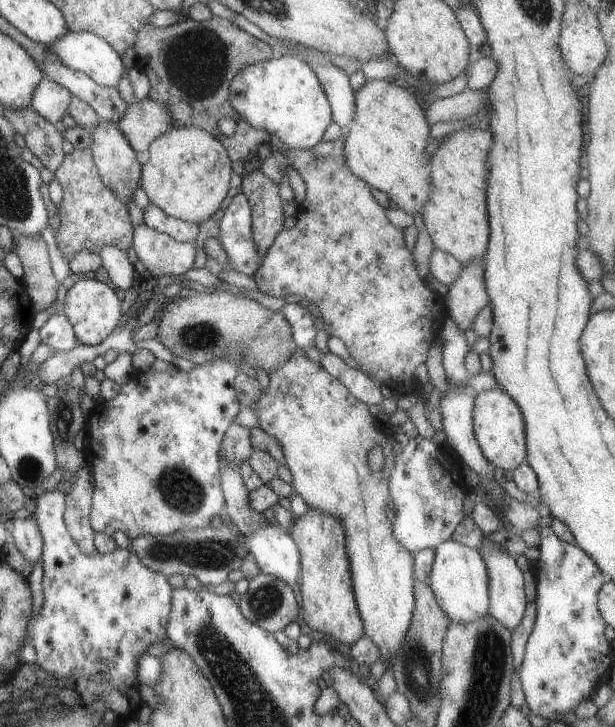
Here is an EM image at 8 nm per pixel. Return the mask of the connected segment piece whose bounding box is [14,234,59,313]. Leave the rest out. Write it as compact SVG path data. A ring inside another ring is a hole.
M15 234L14 242L16 242L14 251L24 269L23 281L28 288L34 313L46 310L54 304L59 285L50 267L46 242L42 236L30 238L24 234Z

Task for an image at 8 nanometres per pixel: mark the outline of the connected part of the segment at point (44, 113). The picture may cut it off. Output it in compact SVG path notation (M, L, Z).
M44 77L34 90L30 106L42 118L56 124L67 114L68 104L72 98L72 93L68 92L66 88Z

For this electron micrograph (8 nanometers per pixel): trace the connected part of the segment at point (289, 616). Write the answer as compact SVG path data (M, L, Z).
M259 572L249 580L248 589L241 595L239 607L246 620L272 634L296 622L301 614L292 587L284 580L264 572Z

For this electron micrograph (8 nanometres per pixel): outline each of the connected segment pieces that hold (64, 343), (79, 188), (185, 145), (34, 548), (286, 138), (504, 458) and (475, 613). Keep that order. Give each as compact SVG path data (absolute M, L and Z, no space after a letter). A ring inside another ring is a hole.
M56 312L38 329L41 342L51 347L54 352L68 352L76 348L78 339L74 327L64 312Z
M75 149L70 154L66 153L54 177L63 190L63 199L58 210L62 226L56 230L55 240L65 260L70 262L82 250L99 255L102 246L116 246L132 253L134 227L128 208L102 182L90 149Z
M183 126L157 136L147 150L148 160L142 166L141 188L152 204L156 204L168 216L200 225L212 218L218 208L224 207L233 192L230 186L233 168L226 148L216 137L201 128Z
M32 516L24 519L7 517L2 520L7 533L15 542L16 548L31 565L43 555L43 536Z
M290 55L242 68L230 84L230 102L248 126L277 136L292 150L316 146L333 120L327 94L316 72L308 62Z
M502 388L479 392L473 406L476 440L484 456L500 470L516 470L526 460L526 427L520 407Z
M448 539L430 553L433 554L434 562L432 562L428 583L440 608L446 613L451 622L466 624L488 615L490 578L488 578L486 561L482 558L480 551L466 546L466 544Z

